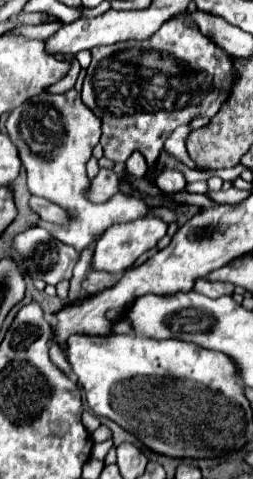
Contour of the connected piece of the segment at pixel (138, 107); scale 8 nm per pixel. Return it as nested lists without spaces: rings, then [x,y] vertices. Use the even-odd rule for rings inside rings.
[[[169,19],[155,31],[149,39],[143,41],[123,41],[113,45],[101,45],[93,51],[91,65],[87,67],[83,83],[83,103],[95,111],[103,121],[101,147],[107,159],[113,163],[125,163],[133,151],[139,151],[149,165],[156,162],[165,139],[181,125],[189,125],[195,117],[213,117],[221,103],[227,99],[233,85],[233,59],[211,39],[199,33],[197,25],[191,19]]]

